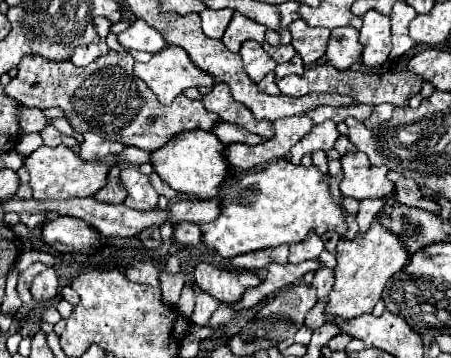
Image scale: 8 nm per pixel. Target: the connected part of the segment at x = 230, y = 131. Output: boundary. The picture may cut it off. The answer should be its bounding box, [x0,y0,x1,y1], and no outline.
[213,119,263,147]

